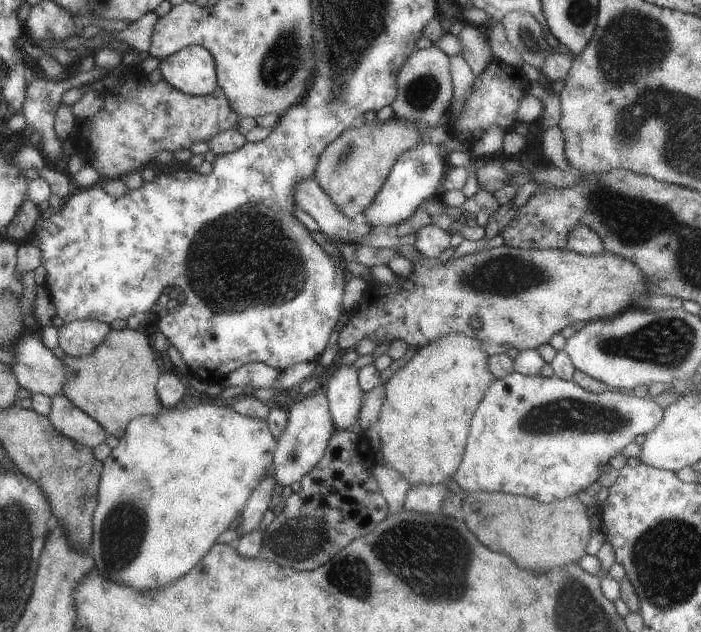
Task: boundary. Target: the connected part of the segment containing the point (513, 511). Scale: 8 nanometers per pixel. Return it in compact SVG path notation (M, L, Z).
M470 491L462 498L458 517L481 544L495 552L507 554L517 566L529 570L547 570L575 562L585 554L585 545L593 531L586 506L575 496L557 502L540 503L523 495Z

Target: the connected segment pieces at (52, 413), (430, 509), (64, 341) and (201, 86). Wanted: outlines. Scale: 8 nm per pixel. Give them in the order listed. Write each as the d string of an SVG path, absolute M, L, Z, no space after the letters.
M62 394L51 397L46 415L58 433L79 444L93 448L105 440L106 432L100 423L74 407Z
M442 483L413 485L404 496L401 510L416 513L435 513L447 492L449 491Z
M77 319L58 328L58 345L65 355L84 357L101 344L110 331L107 323L95 319Z
M189 45L183 47L179 51L172 52L165 59L152 62L152 64L159 68L162 80L170 85L173 89L184 92L193 96L207 96L216 86L216 72L214 67L214 60L205 50L199 45Z

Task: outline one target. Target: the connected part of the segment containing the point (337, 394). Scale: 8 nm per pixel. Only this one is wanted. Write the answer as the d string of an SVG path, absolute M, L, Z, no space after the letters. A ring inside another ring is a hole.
M348 364L333 371L328 379L324 393L335 430L346 429L357 420L364 397L358 385L357 373L357 368Z

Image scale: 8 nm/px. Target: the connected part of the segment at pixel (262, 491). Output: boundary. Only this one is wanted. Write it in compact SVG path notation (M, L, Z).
M271 475L263 477L257 483L239 513L237 538L259 526L261 517L268 508L276 508L272 496L275 484L276 480Z

